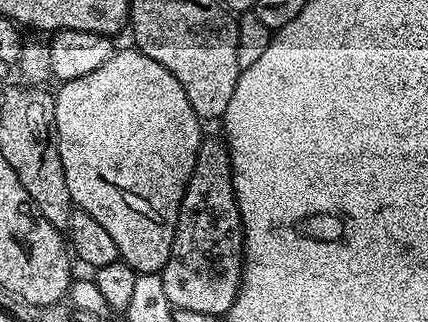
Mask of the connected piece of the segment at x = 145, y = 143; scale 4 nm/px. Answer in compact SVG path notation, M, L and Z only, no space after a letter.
M135 49L117 50L110 57L110 61L106 61L106 65L101 65L99 69L94 69L94 73L86 73L86 77L78 77L69 83L60 83L58 89L60 92L55 92L54 95L58 153L62 161L62 169L66 173L66 189L70 189L73 204L79 210L90 213L90 217L94 217L94 221L98 221L98 225L102 225L102 229L106 229L106 233L110 233L114 245L118 245L118 253L123 263L133 267L141 276L152 274L155 276L163 271L166 261L170 257L182 197L186 193L186 185L194 173L198 149L202 142L202 134L200 135L202 120L194 113L194 109L190 105L190 97L186 97L186 89L182 89L178 77L174 77L174 73L170 73L170 69L166 69L166 65L158 65L158 61L154 61L152 57L146 57L146 53Z

